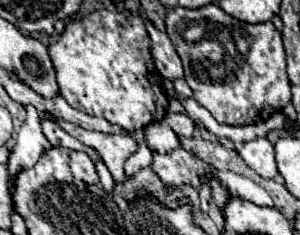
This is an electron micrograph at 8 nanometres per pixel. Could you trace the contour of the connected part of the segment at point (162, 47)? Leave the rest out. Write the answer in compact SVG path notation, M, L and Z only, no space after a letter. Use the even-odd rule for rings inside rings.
M146 22L148 24L148 34L150 34L150 40L152 40L152 58L154 58L154 64L156 64L156 70L168 78L168 80L176 80L176 78L184 78L184 70L182 70L182 60L180 56L176 54L170 38L166 32L160 32L154 28L152 22Z

